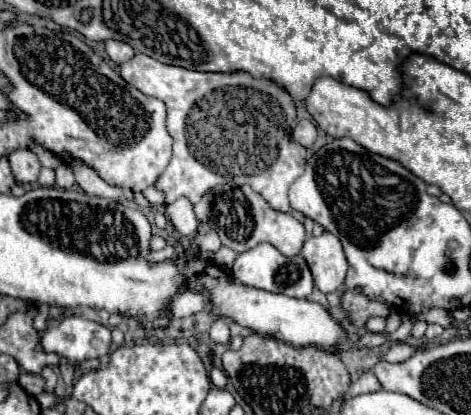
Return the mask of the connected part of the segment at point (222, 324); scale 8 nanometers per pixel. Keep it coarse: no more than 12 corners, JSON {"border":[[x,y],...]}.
{"border":[[224,319],[212,325],[214,343],[228,343],[230,331]]}

